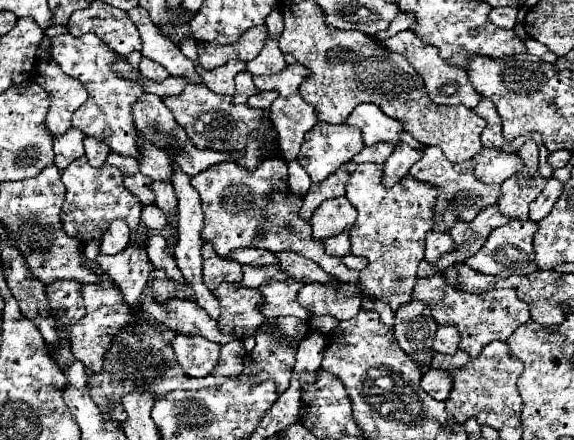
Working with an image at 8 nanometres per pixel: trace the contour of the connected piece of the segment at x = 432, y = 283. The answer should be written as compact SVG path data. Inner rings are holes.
M434 274L428 278L418 278L412 298L430 306L430 312L432 312L432 318L436 324L456 326L456 330L462 338L460 348L466 354L470 354L472 358L476 358L488 342L494 342L494 340L504 342L506 338L510 338L510 334L518 326L522 326L522 322L526 322L530 318L530 310L528 310L526 302L522 302L514 290L492 290L490 294L470 294L470 292L446 286L446 282L440 274Z

